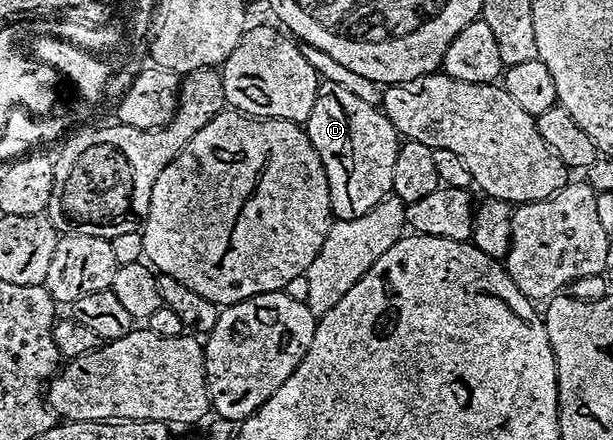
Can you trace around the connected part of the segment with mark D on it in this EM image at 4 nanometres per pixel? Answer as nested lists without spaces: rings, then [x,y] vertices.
[[[318,82],[315,105],[303,130],[325,170],[329,186],[329,210],[334,220],[363,217],[391,194],[391,176],[399,136],[380,106],[368,103],[341,83]]]

